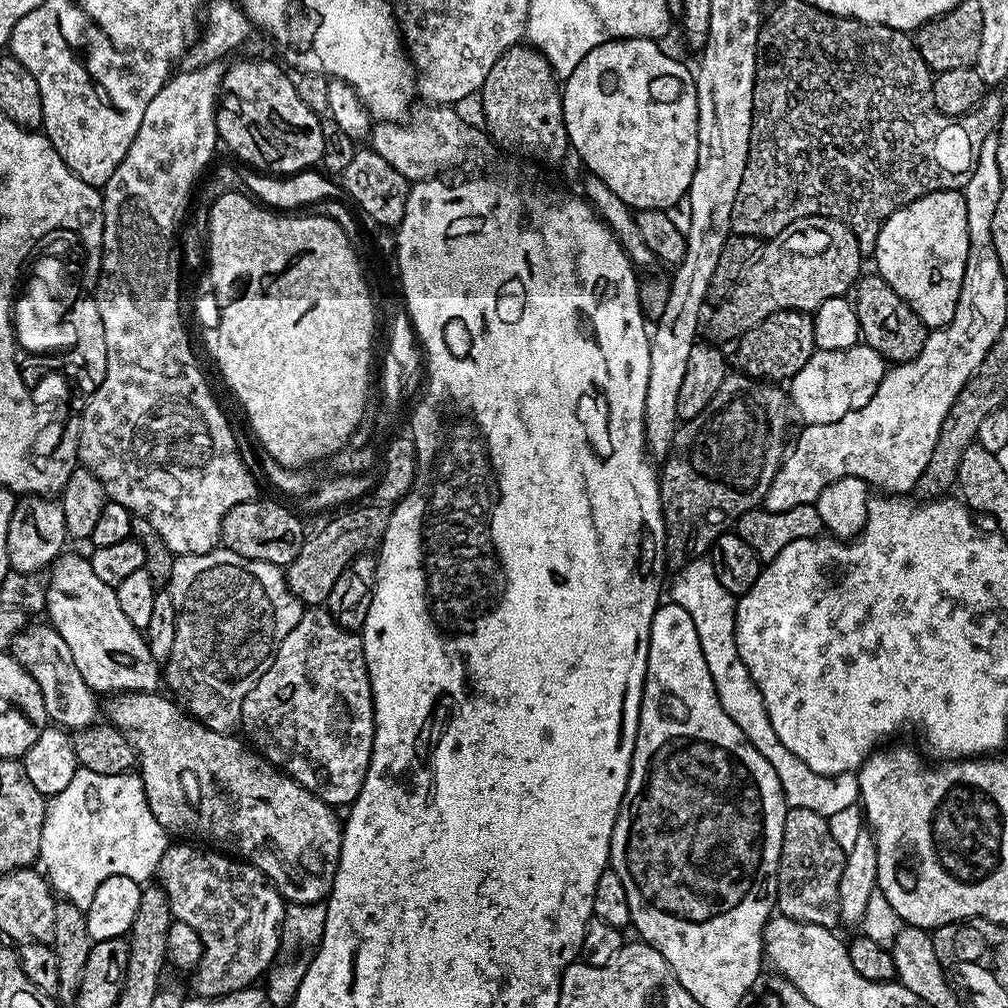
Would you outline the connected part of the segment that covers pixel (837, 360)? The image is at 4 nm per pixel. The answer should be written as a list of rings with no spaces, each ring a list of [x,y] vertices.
[[[867,342],[846,350],[817,350],[790,381],[790,408],[800,415],[800,424],[838,422],[847,412],[858,410],[874,398],[884,378],[886,361]]]

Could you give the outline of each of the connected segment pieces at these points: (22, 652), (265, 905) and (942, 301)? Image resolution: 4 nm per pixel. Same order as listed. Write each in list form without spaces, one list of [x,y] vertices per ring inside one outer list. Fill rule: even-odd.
[[[47,623],[44,624],[34,626],[32,624],[17,633],[10,645],[10,655],[28,671],[34,682],[38,682],[38,690],[42,690],[46,714],[53,725],[65,730],[88,728],[98,720],[97,697],[78,670],[74,662],[74,654],[70,654],[70,646],[62,642],[62,634],[58,634],[56,629]]]
[[[172,842],[160,858],[158,869],[158,884],[168,895],[168,905],[173,917],[187,920],[198,930],[204,943],[204,953],[200,963],[194,969],[196,975],[197,997],[206,1000],[231,996],[249,987],[260,975],[273,967],[272,959],[282,943],[281,928],[283,926],[286,900],[280,897],[276,888],[268,885],[268,880],[252,864],[243,864],[243,859],[233,858],[220,850],[213,850],[208,846],[195,848],[192,842]]]
[[[963,195],[939,196],[897,218],[884,242],[884,256],[874,265],[875,271],[922,318],[930,329],[952,323],[966,261],[973,250],[969,211]]]

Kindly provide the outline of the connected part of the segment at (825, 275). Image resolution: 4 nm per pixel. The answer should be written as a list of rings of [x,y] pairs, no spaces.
[[[800,224],[784,239],[761,251],[750,270],[727,293],[728,300],[717,306],[712,316],[712,332],[720,340],[735,341],[780,312],[815,313],[826,298],[845,295],[857,283],[860,268],[860,250],[839,224]]]

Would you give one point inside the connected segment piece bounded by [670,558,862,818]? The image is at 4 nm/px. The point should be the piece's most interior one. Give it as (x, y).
(697, 590)

